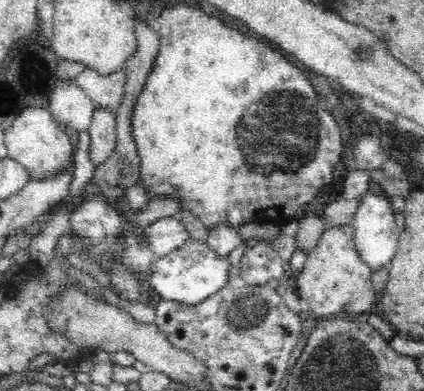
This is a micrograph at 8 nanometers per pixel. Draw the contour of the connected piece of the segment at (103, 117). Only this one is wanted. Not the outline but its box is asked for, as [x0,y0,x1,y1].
[89,107,117,167]

